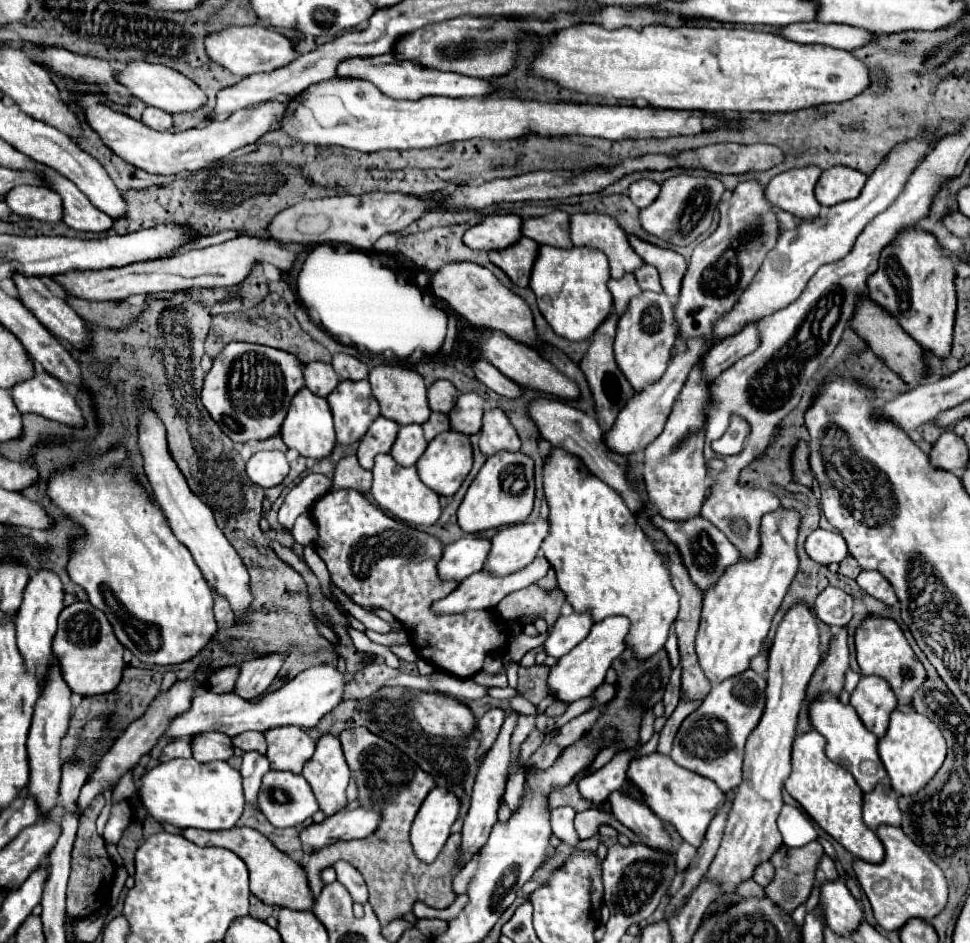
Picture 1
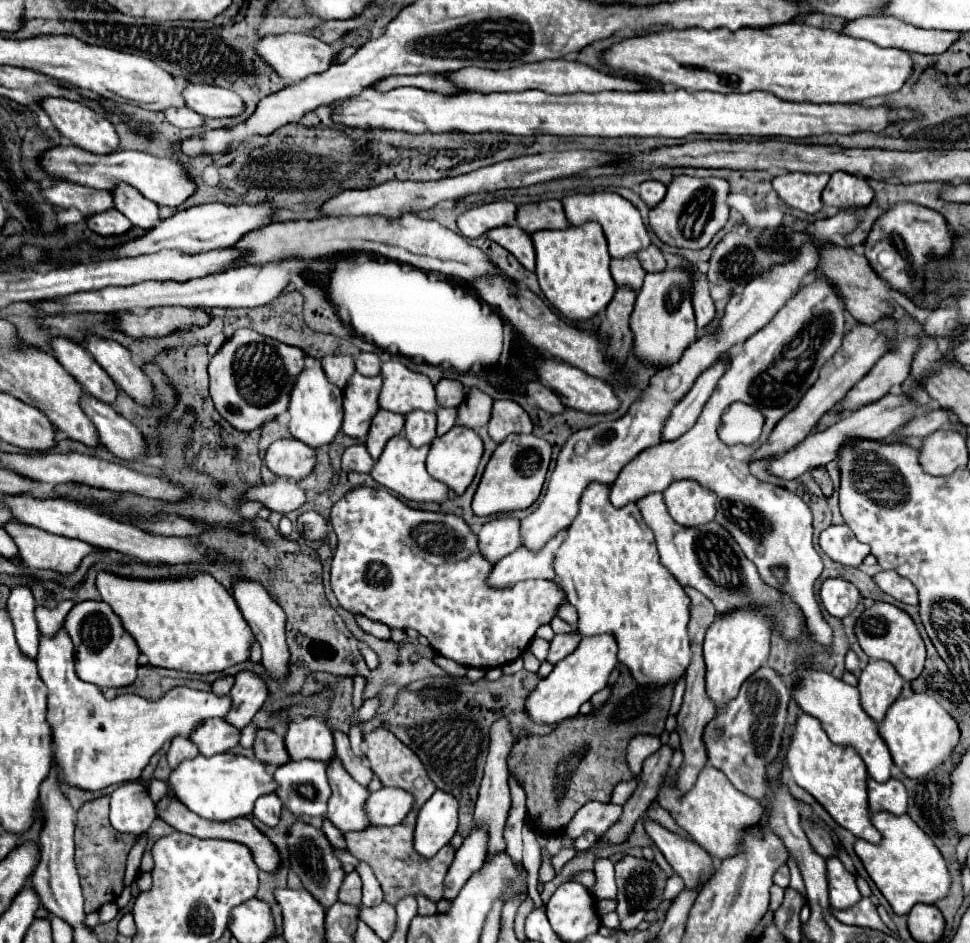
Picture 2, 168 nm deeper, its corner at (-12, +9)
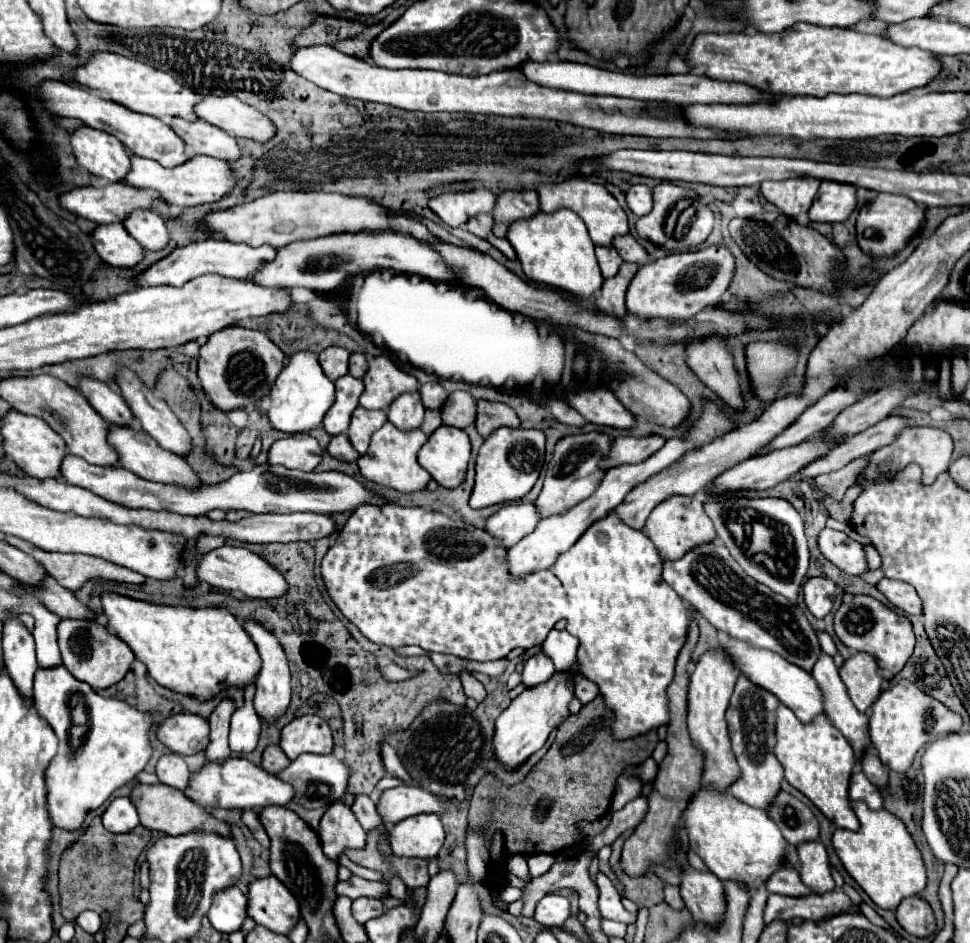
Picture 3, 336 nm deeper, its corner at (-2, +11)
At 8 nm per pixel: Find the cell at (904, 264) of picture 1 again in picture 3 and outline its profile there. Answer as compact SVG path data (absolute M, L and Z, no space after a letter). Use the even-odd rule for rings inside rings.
M876 194L866 202L856 218L858 246L874 256L894 256L924 224L924 210L910 198L898 194Z

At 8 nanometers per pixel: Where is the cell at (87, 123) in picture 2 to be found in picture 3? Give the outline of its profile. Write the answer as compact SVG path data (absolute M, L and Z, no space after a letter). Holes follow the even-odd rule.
M82 126L72 132L72 148L84 170L108 182L124 182L130 172L130 158L122 142L102 130Z

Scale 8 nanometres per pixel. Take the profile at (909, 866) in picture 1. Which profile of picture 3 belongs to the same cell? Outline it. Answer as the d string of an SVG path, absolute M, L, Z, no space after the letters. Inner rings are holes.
M850 802L850 806L860 820L860 828L856 832L836 830L832 834L832 846L844 870L870 896L870 900L878 908L896 910L904 898L916 896L926 886L926 868L920 850L914 846L906 826L902 826L902 822L888 810L868 810L864 802Z

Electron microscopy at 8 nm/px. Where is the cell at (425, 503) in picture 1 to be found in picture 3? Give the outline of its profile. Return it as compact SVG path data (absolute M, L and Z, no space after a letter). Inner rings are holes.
M386 422L380 430L376 430L372 434L368 452L358 458L362 476L370 482L376 482L380 486L386 486L386 488L392 488L398 492L406 492L406 494L424 490L430 480L430 474L418 464L416 454L426 440L428 440L428 436L422 434L422 430L406 432L406 430L398 430L392 422Z

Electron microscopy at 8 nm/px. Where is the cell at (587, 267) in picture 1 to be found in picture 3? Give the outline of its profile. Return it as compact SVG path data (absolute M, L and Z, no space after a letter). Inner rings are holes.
M562 208L556 212L538 212L532 218L516 220L508 226L506 240L516 250L526 278L542 282L574 296L588 298L602 288L602 274L594 256L594 244L588 236L584 222L570 210Z

